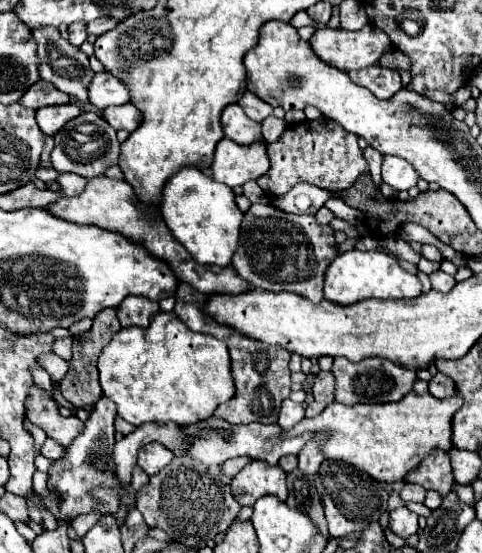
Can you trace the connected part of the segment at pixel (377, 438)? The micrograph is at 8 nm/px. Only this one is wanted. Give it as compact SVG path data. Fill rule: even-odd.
M409 392L403 400L391 402L391 404L345 406L341 402L331 402L321 414L317 414L313 418L303 418L297 426L283 432L281 438L293 438L293 436L299 436L303 432L313 432L315 436L323 434L325 440L321 442L319 448L321 448L325 460L347 462L347 464L367 472L377 482L397 482L397 480L403 480L405 474L409 470L413 470L413 466L417 466L417 462L421 462L421 458L425 458L425 454L429 454L429 450L433 450L433 446L441 446L443 450L453 448L453 444L451 444L451 418L453 418L457 406L461 406L461 400L455 396L451 396L447 400L437 400L431 394L417 396L415 392Z

